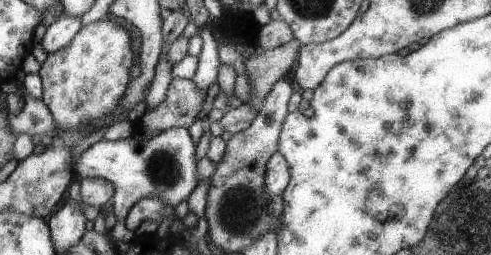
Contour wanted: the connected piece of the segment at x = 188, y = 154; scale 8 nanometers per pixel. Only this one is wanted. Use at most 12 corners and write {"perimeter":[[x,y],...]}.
{"perimeter":[[183,126],[143,141],[100,140],[74,158],[78,179],[114,185],[124,219],[147,196],[170,208],[201,182]]}

